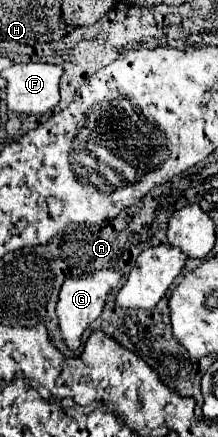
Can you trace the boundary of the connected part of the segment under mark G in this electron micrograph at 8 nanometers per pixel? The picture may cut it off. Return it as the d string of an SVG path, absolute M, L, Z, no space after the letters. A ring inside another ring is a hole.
M104 269L104 271L96 271L92 273L92 277L78 277L78 279L66 279L60 295L58 295L58 305L56 305L56 313L58 313L58 323L60 323L60 333L64 343L68 345L70 351L76 351L82 345L82 333L88 329L88 325L100 317L106 295L110 289L114 289L120 283L122 273L112 271L112 269Z

